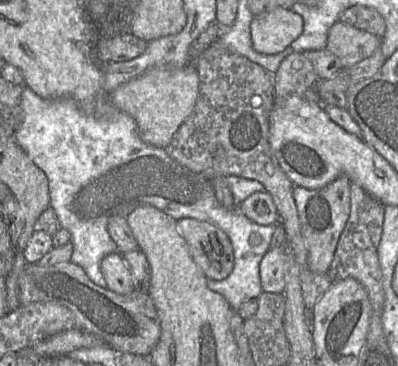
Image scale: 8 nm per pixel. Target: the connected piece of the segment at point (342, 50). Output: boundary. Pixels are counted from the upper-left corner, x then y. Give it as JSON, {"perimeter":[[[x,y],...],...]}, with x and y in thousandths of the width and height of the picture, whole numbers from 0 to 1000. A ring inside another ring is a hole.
{"perimeter":[[[847,57],[824,85],[817,131],[872,186],[930,156],[955,120],[947,98]]]}

